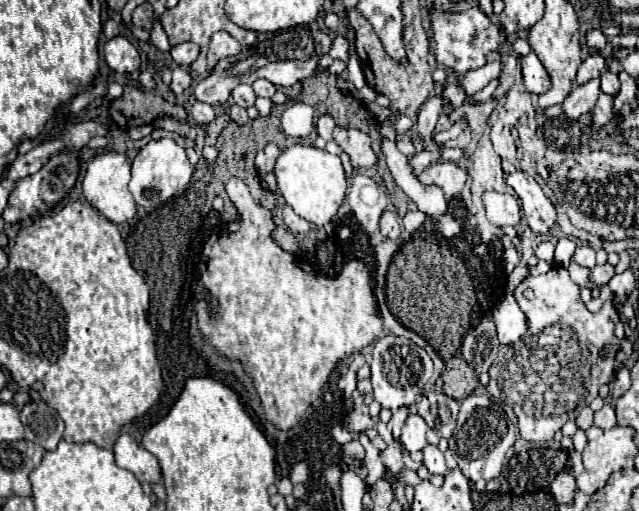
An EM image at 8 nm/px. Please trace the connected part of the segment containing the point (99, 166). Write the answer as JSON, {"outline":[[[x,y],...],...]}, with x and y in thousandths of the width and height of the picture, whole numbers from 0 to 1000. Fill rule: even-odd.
{"outline":[[[166,297],[166,301],[150,305],[141,317],[141,325],[135,333],[135,344],[131,344],[131,356],[128,356],[128,372],[131,372],[135,391],[178,438],[200,434],[200,431],[207,431],[213,423],[213,395],[210,395],[210,387],[207,387],[207,380],[200,372],[203,325],[207,325],[207,317],[203,317],[203,309],[197,301]]]}

